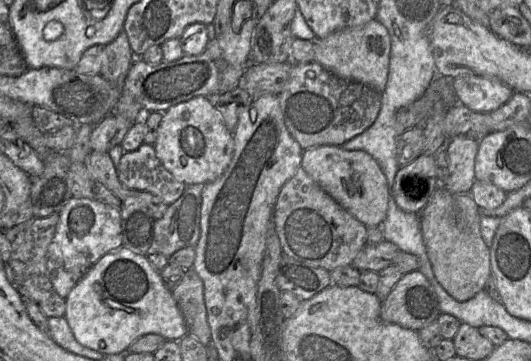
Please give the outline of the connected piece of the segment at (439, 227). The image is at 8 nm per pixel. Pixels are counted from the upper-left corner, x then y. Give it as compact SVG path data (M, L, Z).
M439 185L419 217L427 256L438 283L459 302L484 290L491 276L490 249L481 234L480 207L470 194L453 193Z

